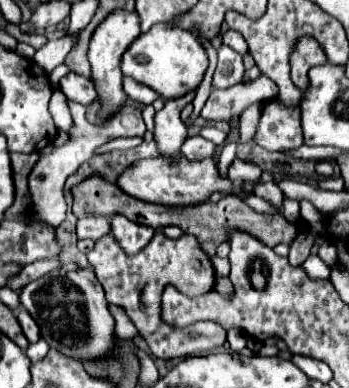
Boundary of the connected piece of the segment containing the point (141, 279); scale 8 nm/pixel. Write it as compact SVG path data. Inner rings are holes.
M157 232L149 246L143 248L137 256L125 256L113 236L103 236L95 242L95 248L87 254L87 258L95 268L107 302L117 304L127 312L157 358L211 352L225 344L225 328L221 328L221 324L213 324L211 320L195 322L185 328L173 328L171 324L165 324L165 320L161 320L161 292L165 290L165 286L171 284L185 296L201 296L215 286L215 270L211 258L201 250L199 242L193 236L183 234L181 238L171 240Z

